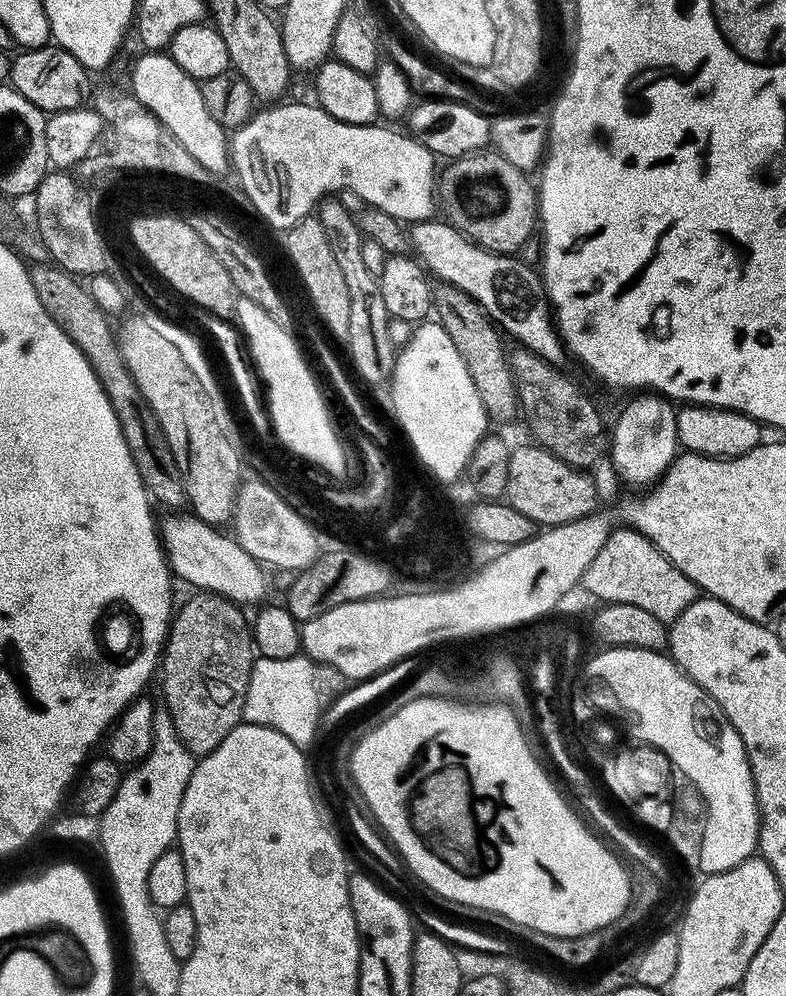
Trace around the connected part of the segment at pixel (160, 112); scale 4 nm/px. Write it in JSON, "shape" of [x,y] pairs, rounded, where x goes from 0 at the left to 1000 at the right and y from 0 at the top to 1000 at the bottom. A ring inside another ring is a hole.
{"shape":[[[184,51],[183,56],[173,60],[168,68],[168,92],[173,95],[172,103],[179,109],[192,112],[204,120],[206,127],[220,136],[256,164],[262,171],[271,175],[285,173],[293,169],[293,141],[288,131],[272,118],[267,118],[267,110],[257,102],[254,85],[244,80],[232,66],[220,62],[218,55],[207,51]]]}

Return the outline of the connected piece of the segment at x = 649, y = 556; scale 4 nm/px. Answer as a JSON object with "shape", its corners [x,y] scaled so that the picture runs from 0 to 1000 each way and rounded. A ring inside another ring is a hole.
{"shape":[[[798,528],[780,531],[756,563],[746,570],[738,585],[767,605],[814,608],[837,622],[854,627],[868,612],[888,600],[888,591],[819,537]]]}

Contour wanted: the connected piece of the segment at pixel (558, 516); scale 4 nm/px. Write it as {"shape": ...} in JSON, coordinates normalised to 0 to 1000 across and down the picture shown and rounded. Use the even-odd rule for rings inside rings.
{"shape":[[[673,447],[650,451],[646,484],[641,497],[650,509],[682,527],[693,529],[733,523],[760,513],[761,501],[752,477],[724,468],[691,449]]]}

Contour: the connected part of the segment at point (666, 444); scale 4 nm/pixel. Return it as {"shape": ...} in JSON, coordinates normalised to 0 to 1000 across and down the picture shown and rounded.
{"shape":[[[809,396],[804,403],[789,414],[784,427],[776,430],[776,459],[795,487],[819,486],[828,488],[845,477],[863,457],[860,441],[860,415],[856,403],[838,396]]]}

